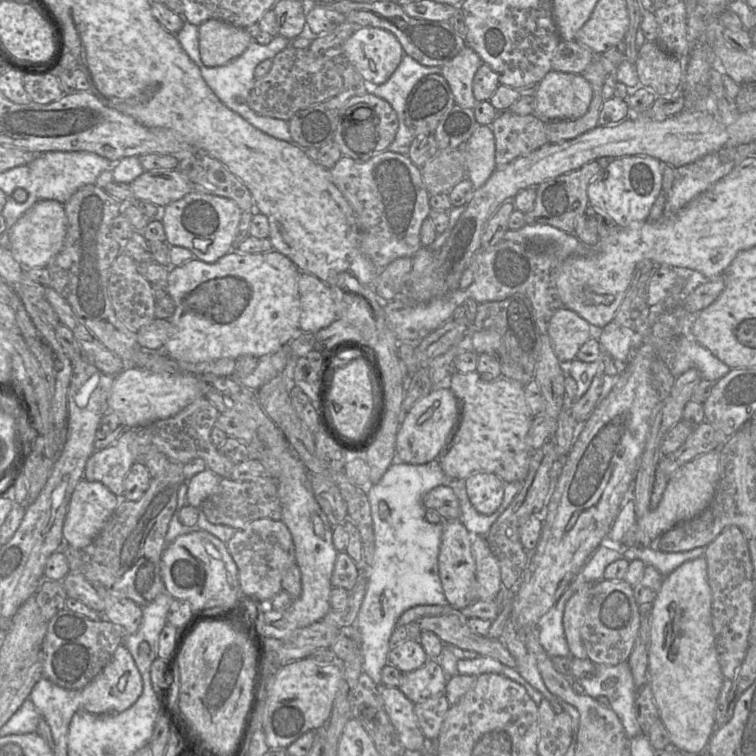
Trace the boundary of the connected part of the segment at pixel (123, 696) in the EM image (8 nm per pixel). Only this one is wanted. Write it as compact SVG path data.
M121 643L109 663L83 689L82 709L94 714L117 714L131 707L143 690L140 672L129 650Z

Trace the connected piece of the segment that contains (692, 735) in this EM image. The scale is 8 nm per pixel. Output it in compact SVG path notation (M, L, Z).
M705 557L688 560L664 577L650 617L648 682L671 744L685 754L706 751L723 685L712 629L712 592Z

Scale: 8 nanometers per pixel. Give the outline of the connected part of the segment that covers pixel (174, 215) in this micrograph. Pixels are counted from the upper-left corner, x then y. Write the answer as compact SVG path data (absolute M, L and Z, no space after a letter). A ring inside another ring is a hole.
M193 191L162 209L160 221L169 246L184 247L191 251L198 260L215 263L232 250L241 216L242 211L233 200ZM195 238L210 240L206 252L203 253L195 248L193 242Z

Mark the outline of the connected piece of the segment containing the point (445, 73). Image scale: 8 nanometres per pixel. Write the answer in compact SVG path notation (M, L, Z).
M466 45L453 59L441 67L441 75L447 81L456 104L470 109L475 107L473 79L482 63L479 55Z

